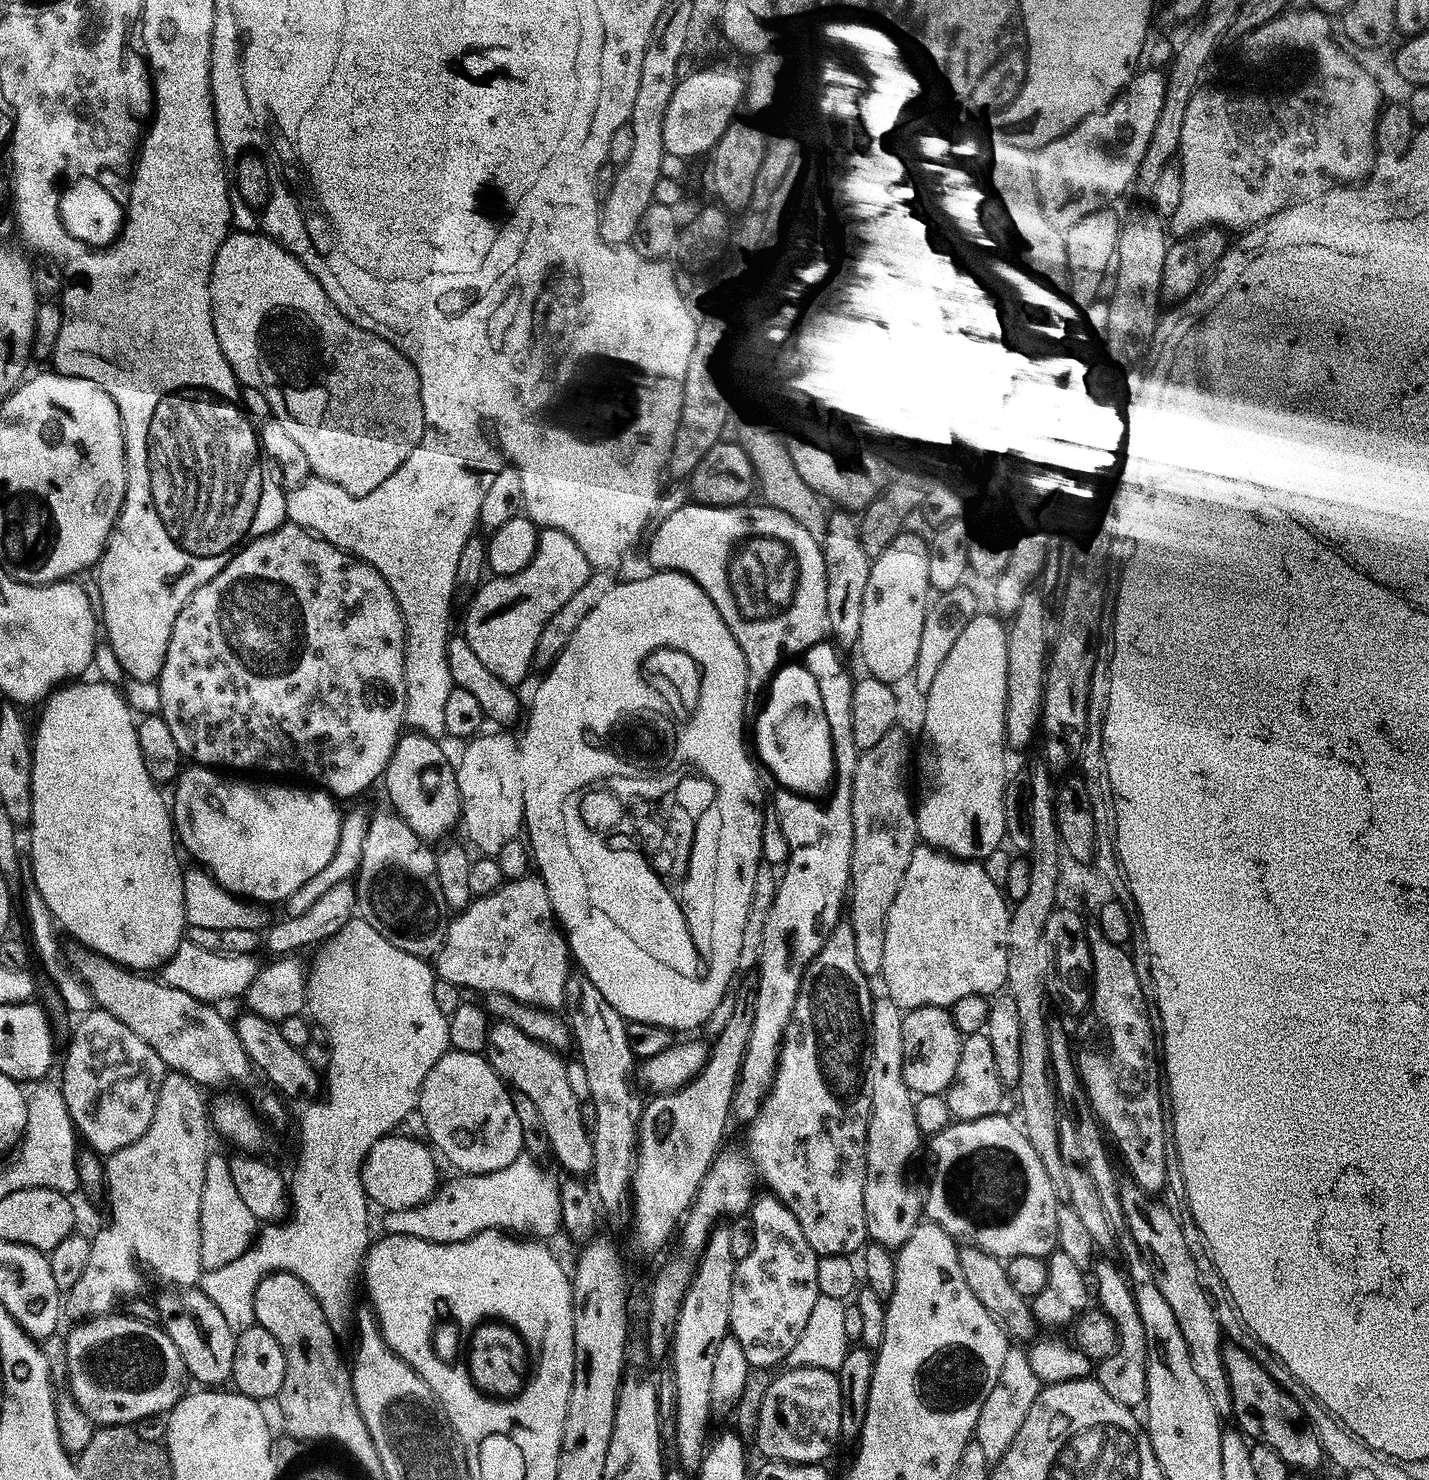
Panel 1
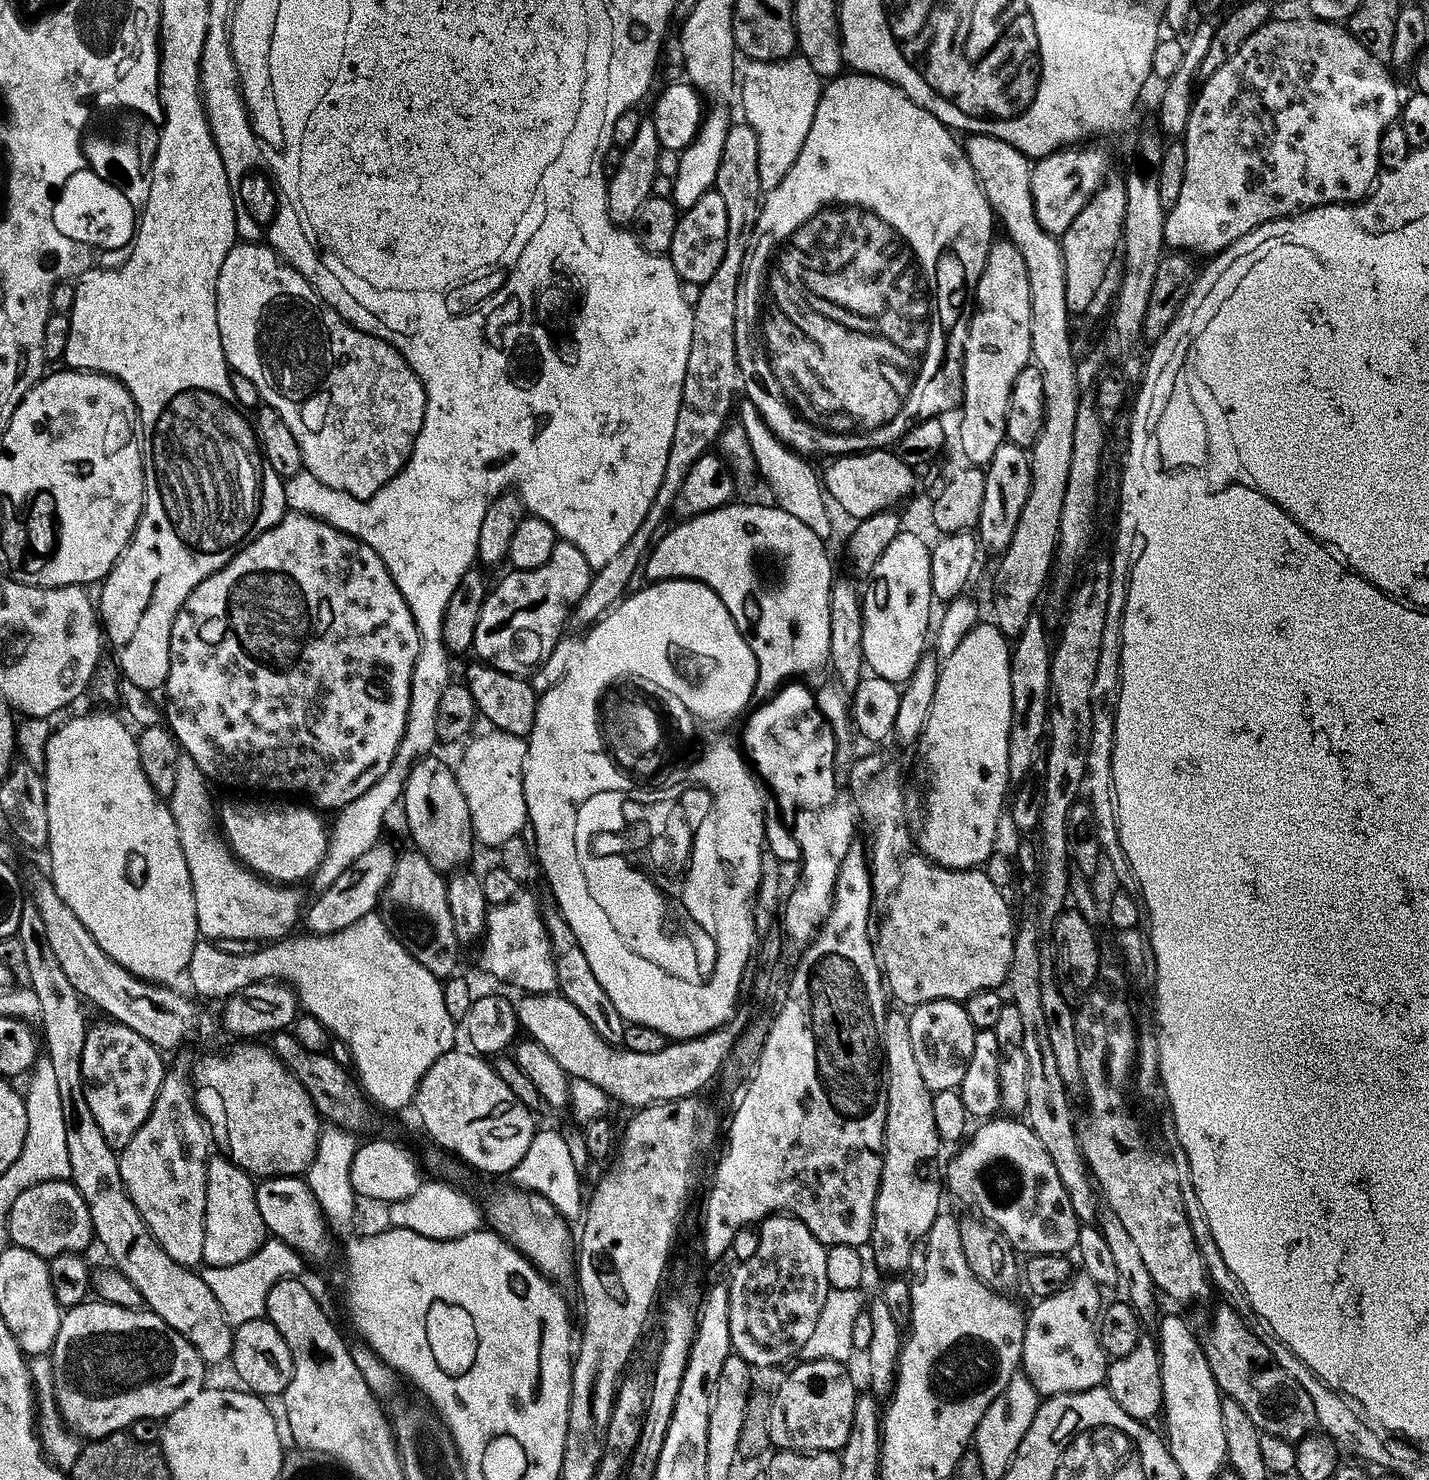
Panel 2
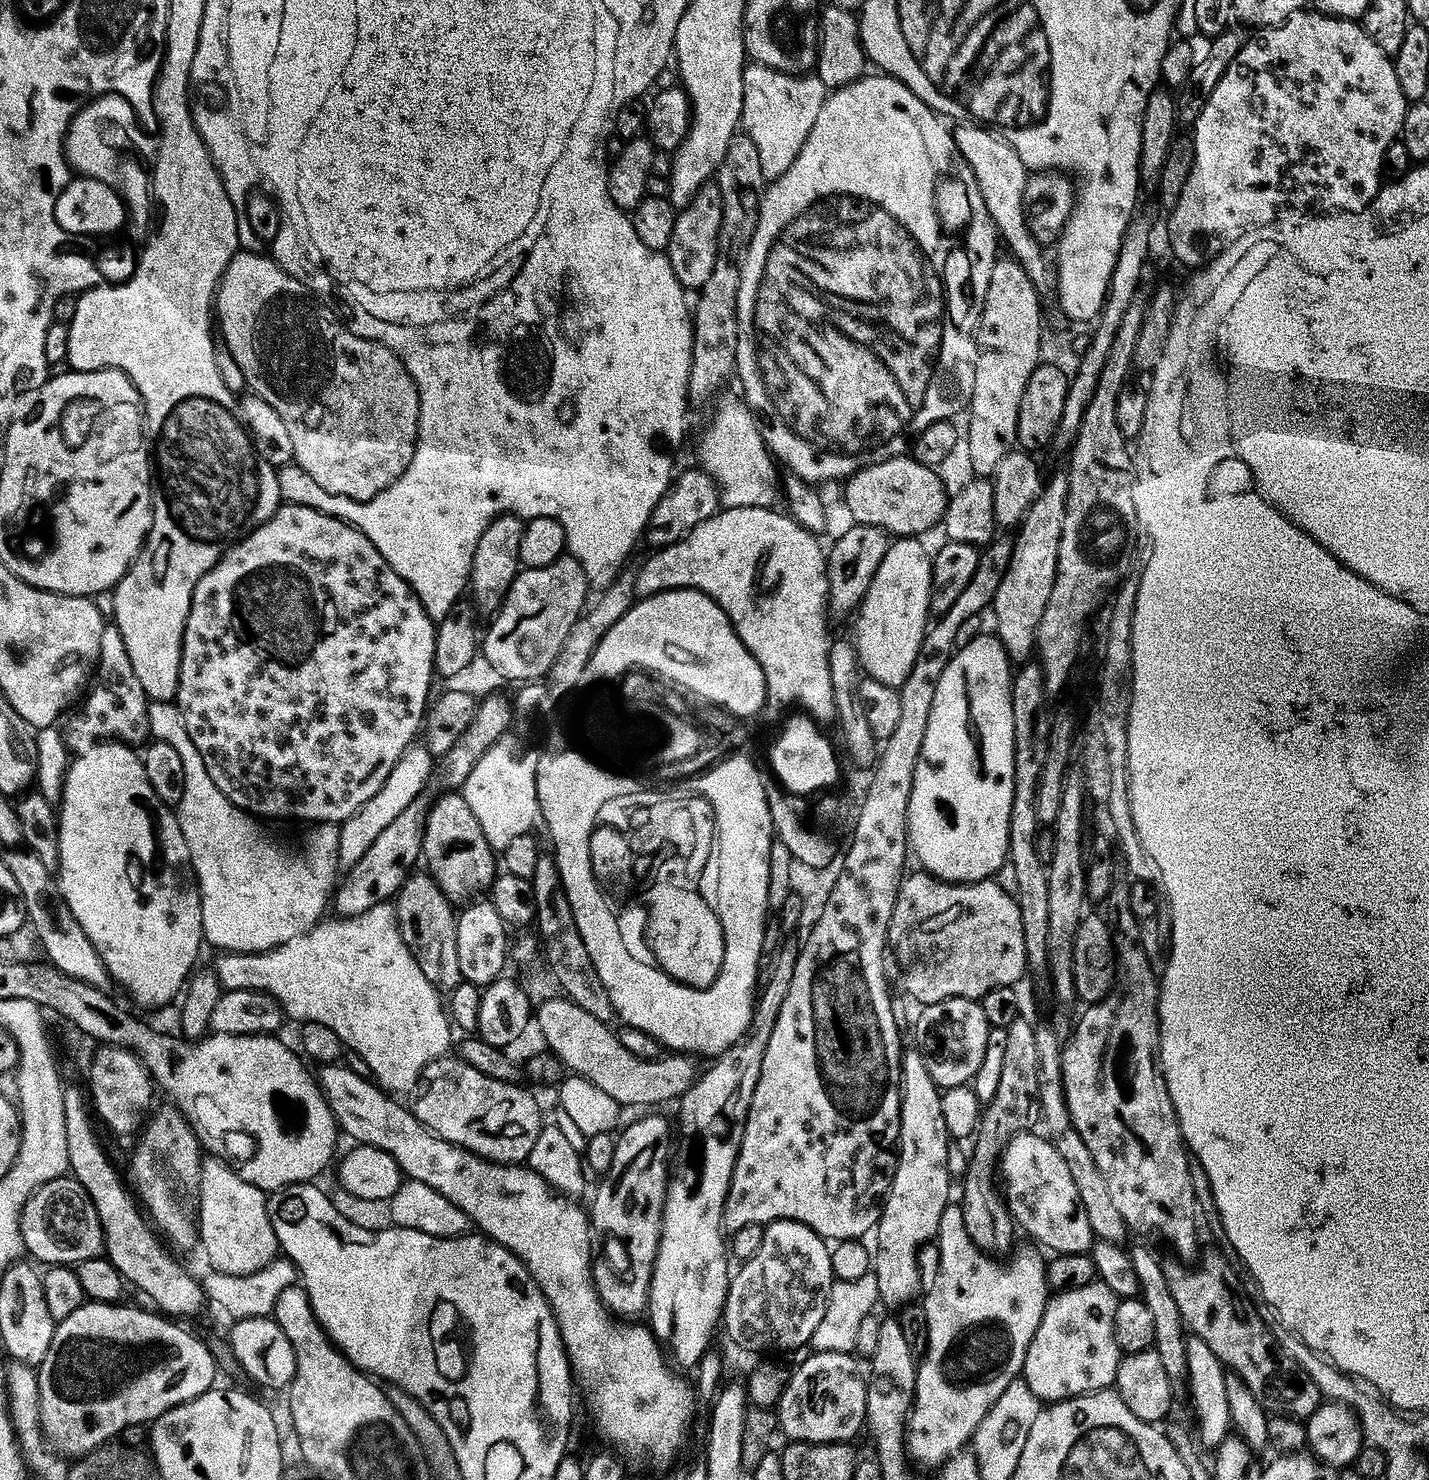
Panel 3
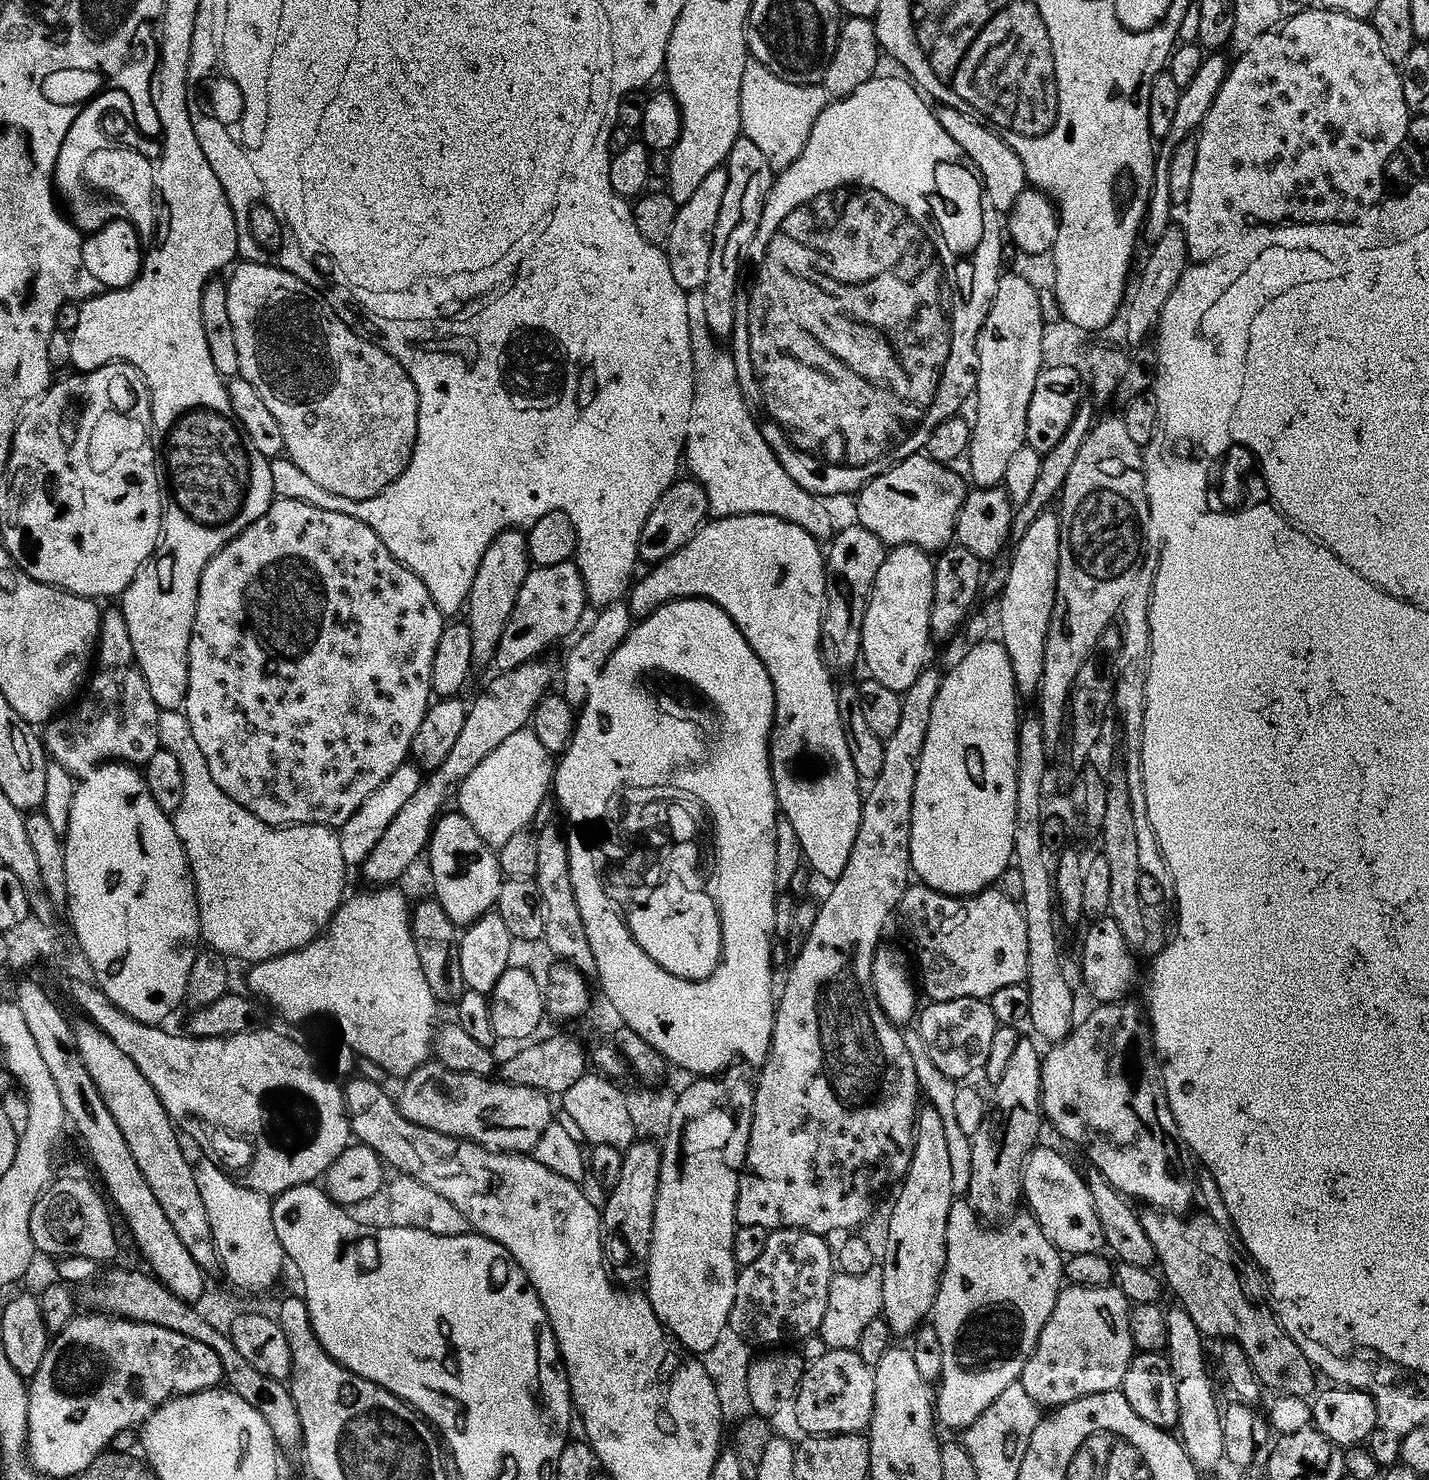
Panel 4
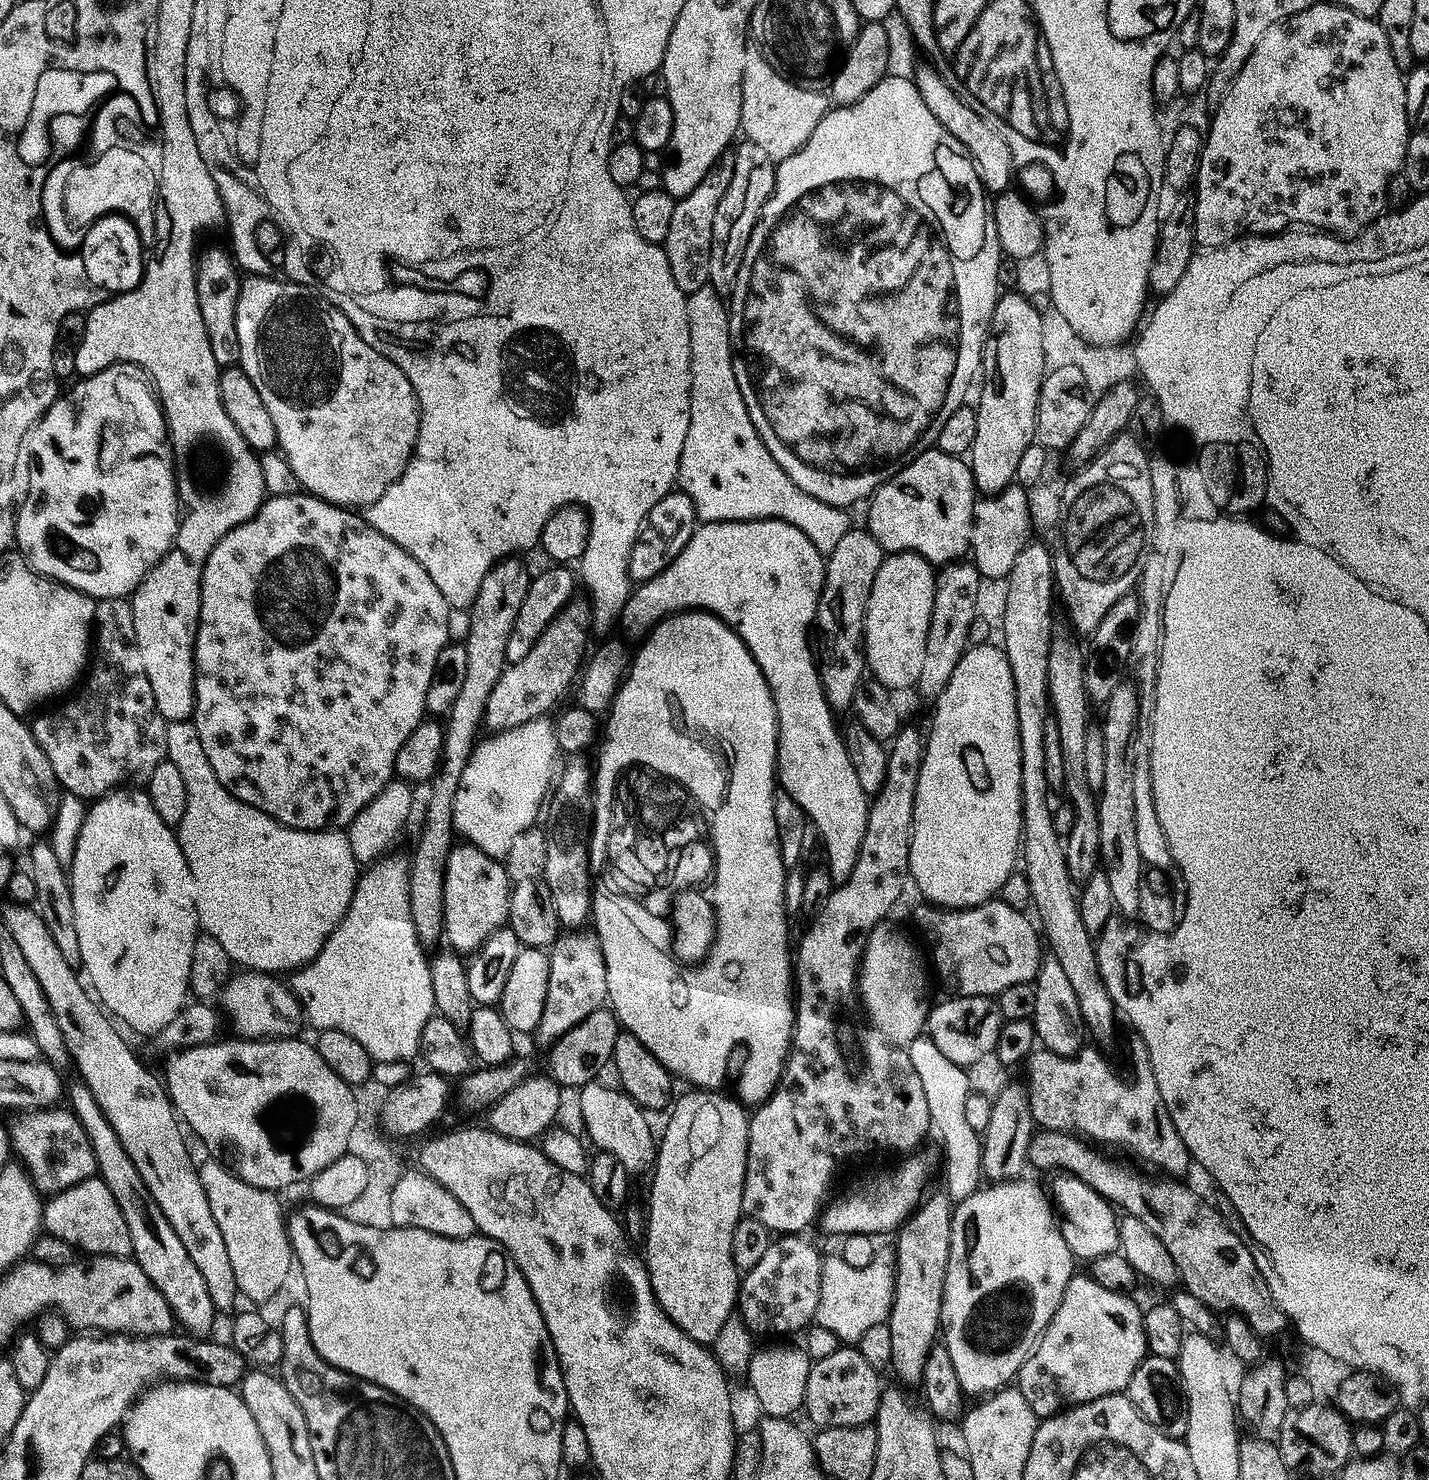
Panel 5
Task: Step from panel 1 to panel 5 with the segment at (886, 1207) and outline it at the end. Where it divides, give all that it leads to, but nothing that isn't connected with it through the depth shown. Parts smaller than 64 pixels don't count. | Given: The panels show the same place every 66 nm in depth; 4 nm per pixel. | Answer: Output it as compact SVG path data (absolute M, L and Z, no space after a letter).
M944 1190L938 1191L937 1196L929 1195L920 1204L912 1216L898 1232L900 1241L894 1247L894 1267L896 1269L896 1293L892 1295L892 1313L888 1315L890 1334L894 1334L894 1358L892 1368L897 1372L903 1383L923 1385L923 1370L926 1369L927 1356L938 1344L942 1329L942 1302L946 1290L946 1274L950 1266L950 1250L952 1249L952 1213L954 1205Z

